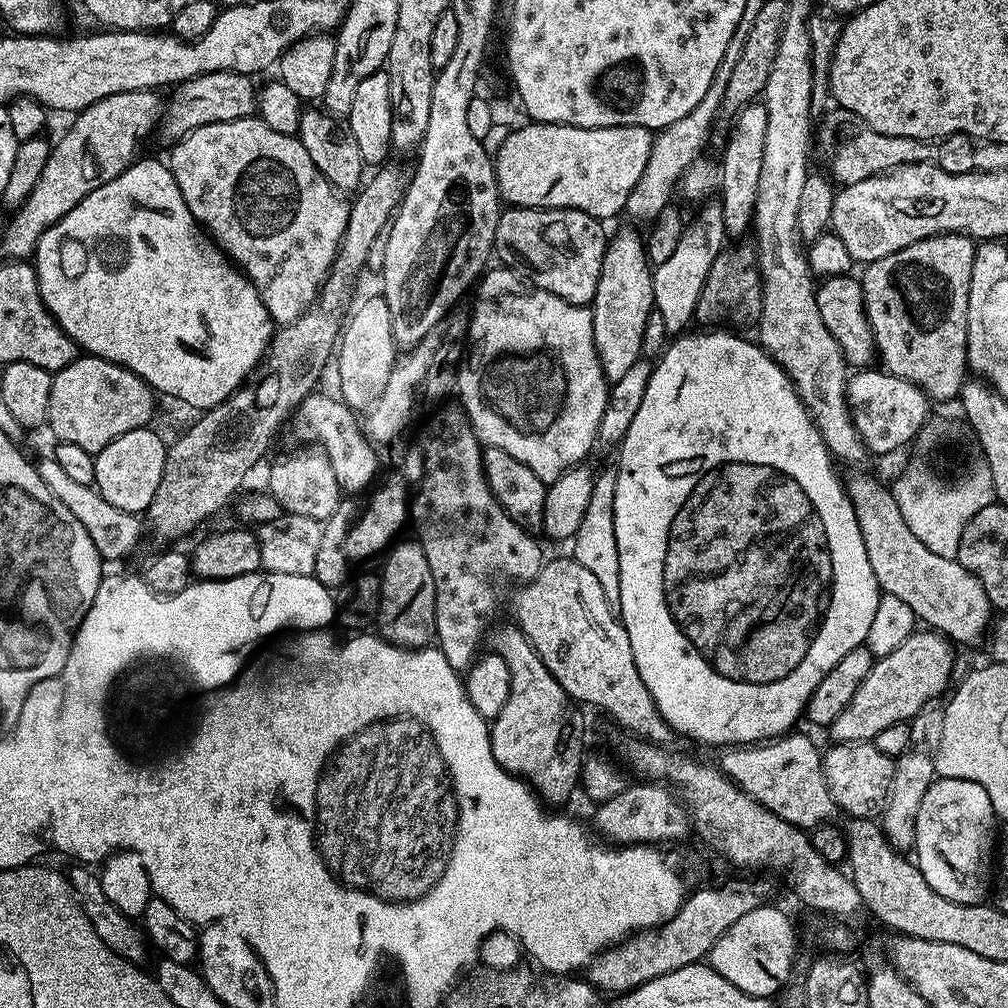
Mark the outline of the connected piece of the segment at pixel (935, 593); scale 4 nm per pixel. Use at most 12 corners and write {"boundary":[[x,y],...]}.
{"boundary":[[846,476],[881,593],[957,645],[985,639],[982,582],[906,526],[891,487]]}

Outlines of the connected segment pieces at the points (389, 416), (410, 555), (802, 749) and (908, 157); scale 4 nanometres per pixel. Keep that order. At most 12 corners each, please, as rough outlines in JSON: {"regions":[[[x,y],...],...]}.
{"regions":[[[449,315],[397,363],[362,416],[373,445],[412,424],[416,399],[453,387],[465,317]],[[401,539],[383,557],[379,635],[399,648],[436,634],[426,550]],[[799,730],[728,746],[720,771],[801,830],[837,819]],[[823,113],[818,144],[837,185],[927,164],[933,145]]]}

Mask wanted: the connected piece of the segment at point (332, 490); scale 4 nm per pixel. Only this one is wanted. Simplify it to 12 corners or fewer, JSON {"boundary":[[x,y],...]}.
{"boundary":[[318,446],[278,457],[267,491],[284,512],[321,522],[342,499]]}

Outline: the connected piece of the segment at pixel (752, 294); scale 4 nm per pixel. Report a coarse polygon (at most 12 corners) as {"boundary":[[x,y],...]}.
{"boundary":[[751,243],[721,248],[698,298],[700,326],[755,325],[762,282]]}

